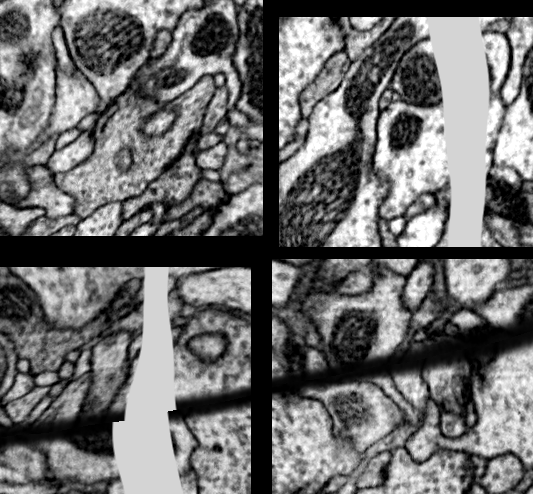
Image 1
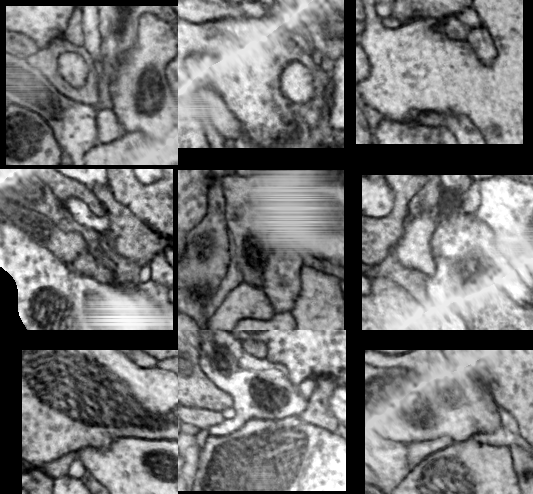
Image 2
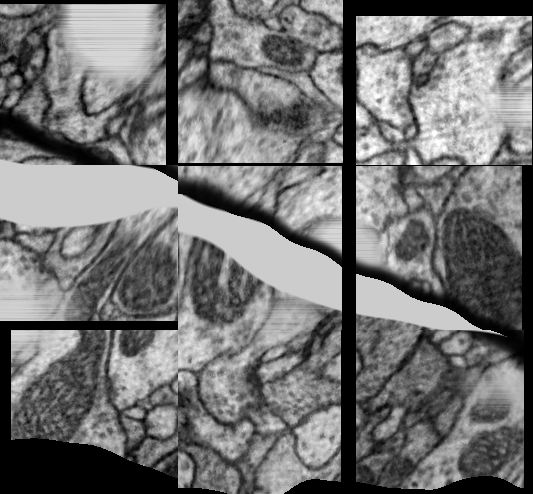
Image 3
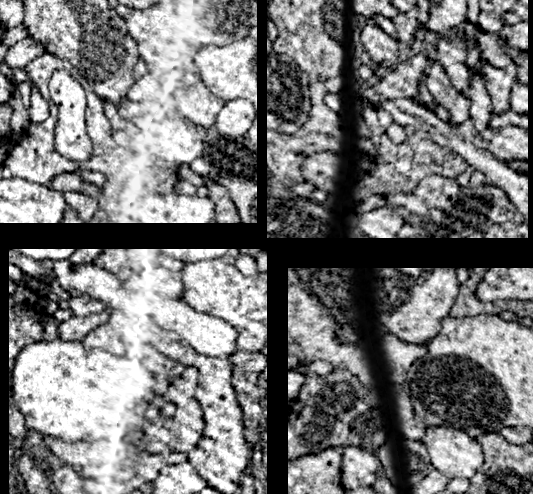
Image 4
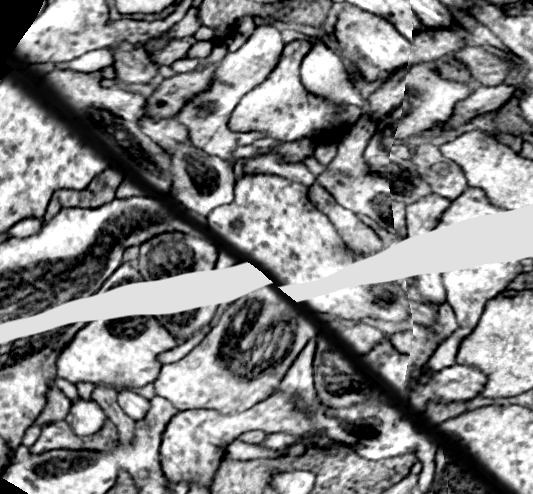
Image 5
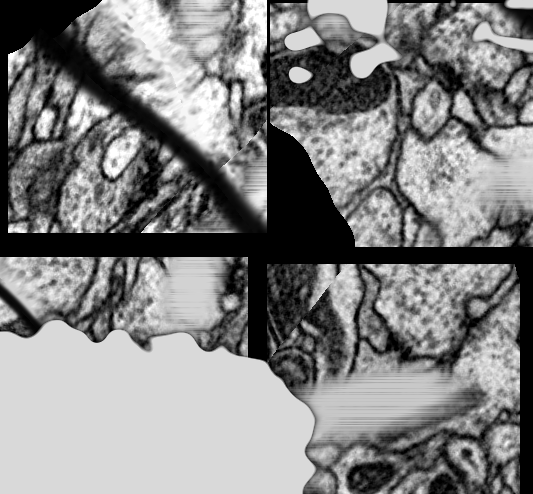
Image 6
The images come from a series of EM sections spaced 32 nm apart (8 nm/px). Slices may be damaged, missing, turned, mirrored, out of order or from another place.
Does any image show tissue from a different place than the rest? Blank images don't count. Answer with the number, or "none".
4

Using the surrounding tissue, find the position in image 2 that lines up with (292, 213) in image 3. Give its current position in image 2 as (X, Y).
(484, 461)

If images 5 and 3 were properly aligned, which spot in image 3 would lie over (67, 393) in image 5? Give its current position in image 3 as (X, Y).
(134, 416)

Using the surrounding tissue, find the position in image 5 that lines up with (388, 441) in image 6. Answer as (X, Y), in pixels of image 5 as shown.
(166, 172)

